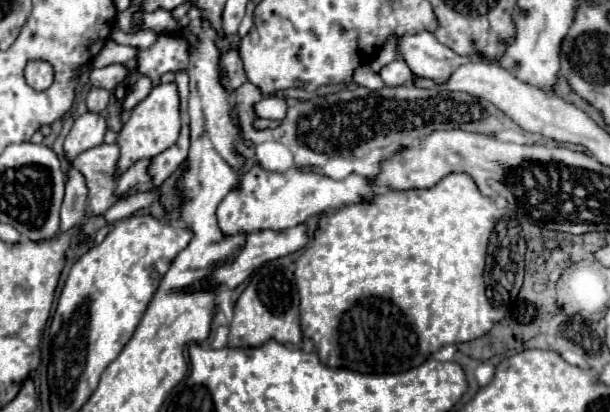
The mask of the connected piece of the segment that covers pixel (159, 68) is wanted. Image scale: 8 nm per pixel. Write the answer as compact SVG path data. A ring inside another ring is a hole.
M162 34L152 48L138 52L138 72L150 76L154 86L158 86L162 74L188 68L188 50L184 36Z

